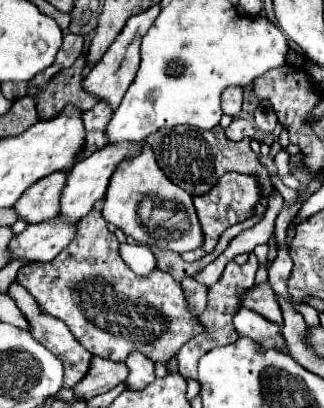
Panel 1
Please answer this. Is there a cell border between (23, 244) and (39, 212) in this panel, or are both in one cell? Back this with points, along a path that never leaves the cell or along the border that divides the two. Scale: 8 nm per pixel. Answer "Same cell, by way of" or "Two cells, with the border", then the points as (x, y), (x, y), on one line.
Two cells, with the border (29, 225), (32, 226), (33, 224), (45, 223), (46, 221), (52, 220), (53, 218), (59, 217)

